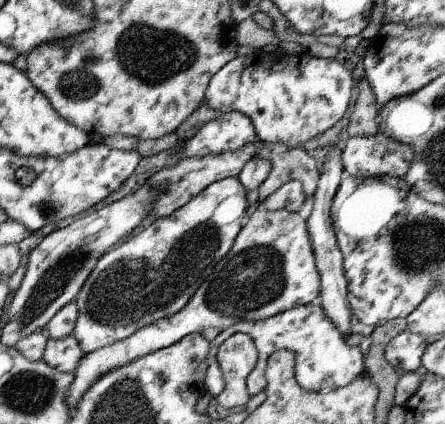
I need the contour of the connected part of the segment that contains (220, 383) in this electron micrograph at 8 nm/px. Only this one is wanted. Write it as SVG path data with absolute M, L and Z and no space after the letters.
M310 302L303 306L296 306L282 313L266 318L265 320L235 322L233 326L221 331L214 340L209 342L208 360L209 369L205 375L205 388L213 397L220 395L225 388L225 376L220 369L217 354L220 346L226 339L237 333L249 335L255 343L259 356L256 367L248 374L247 390L251 395L264 391L268 385L265 371L268 369L270 357L278 350L288 349L295 353L296 379L299 384L311 392L334 390L334 387L342 387L352 383L356 378L366 372L365 358L362 356L359 346L350 347L346 344L346 336L333 327L333 321L329 319L319 302Z

